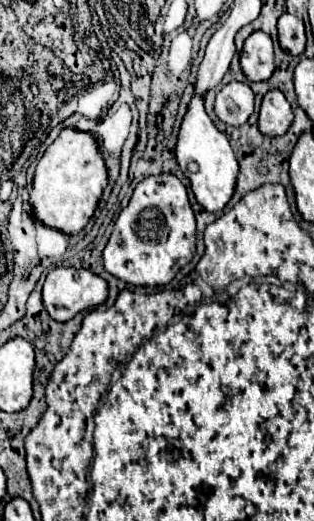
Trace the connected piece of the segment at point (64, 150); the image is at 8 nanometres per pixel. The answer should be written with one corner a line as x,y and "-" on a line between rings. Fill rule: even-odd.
63,129
59,137
47,147
41,161
35,167
35,181
29,191
31,213
43,225
77,235
93,217
99,197
107,185
107,167
97,151
97,143
91,133
77,129

